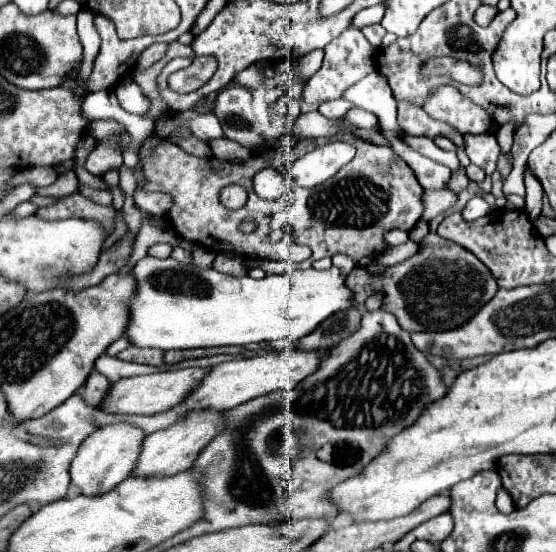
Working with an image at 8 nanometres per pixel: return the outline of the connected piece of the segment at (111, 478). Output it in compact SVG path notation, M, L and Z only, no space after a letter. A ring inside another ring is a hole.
M127 423L105 425L95 429L95 433L87 435L83 445L79 445L79 451L71 463L71 481L81 489L83 495L101 495L111 491L137 467L143 439L145 433L139 427Z

